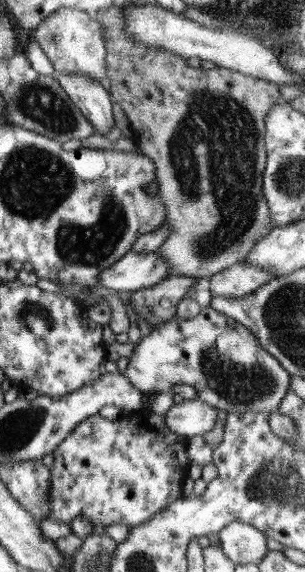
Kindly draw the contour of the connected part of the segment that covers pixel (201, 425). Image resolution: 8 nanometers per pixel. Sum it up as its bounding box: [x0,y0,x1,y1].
[164,400,218,437]

